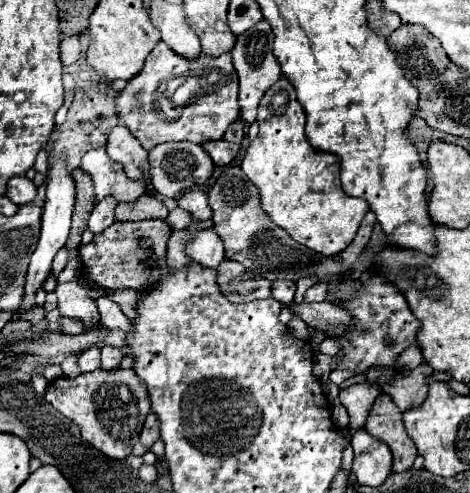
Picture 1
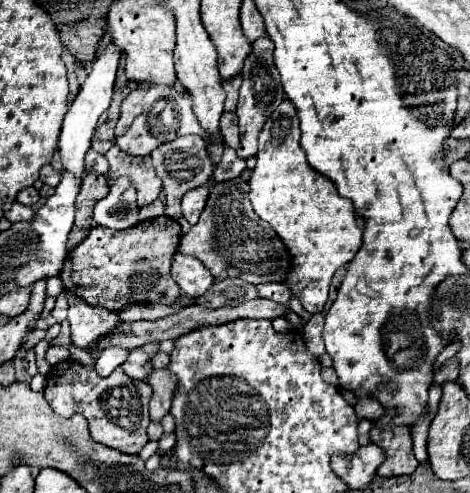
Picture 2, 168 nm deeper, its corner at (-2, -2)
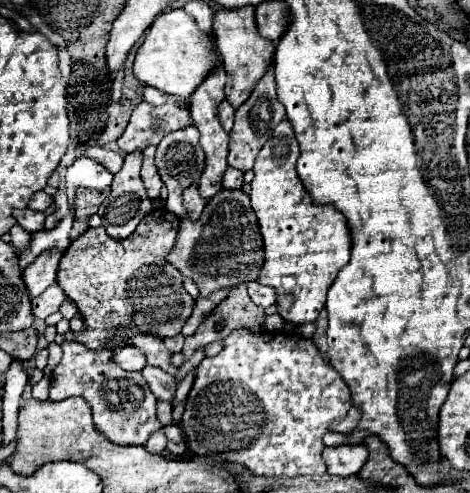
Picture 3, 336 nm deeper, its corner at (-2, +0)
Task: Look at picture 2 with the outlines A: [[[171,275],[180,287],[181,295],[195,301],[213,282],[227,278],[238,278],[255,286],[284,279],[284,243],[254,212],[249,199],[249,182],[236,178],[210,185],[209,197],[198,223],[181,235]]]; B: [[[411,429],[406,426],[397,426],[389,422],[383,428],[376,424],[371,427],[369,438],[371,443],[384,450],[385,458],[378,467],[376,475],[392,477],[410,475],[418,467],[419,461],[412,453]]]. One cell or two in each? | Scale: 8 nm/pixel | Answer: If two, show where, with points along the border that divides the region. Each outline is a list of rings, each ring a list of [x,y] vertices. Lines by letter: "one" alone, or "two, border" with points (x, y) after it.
A: two, border (179, 249), (184, 254), (197, 258), (210, 273), (213, 281)
B: one

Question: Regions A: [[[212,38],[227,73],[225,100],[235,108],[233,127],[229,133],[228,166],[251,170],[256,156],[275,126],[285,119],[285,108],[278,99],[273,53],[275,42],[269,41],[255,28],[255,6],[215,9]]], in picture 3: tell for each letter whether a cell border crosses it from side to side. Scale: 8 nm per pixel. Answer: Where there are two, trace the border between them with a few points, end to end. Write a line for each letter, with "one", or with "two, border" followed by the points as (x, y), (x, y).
A: two, border (271, 62), (255, 82), (245, 100), (235, 108)

